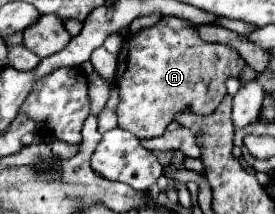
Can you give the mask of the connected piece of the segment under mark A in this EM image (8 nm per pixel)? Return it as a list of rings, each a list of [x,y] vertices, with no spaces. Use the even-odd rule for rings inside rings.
[[[162,16],[158,24],[124,38],[114,76],[120,96],[116,106],[118,128],[146,140],[164,134],[176,114],[184,110],[208,116],[226,96],[226,78],[240,76],[244,66],[246,62],[230,46],[204,42],[192,22],[176,16]]]

